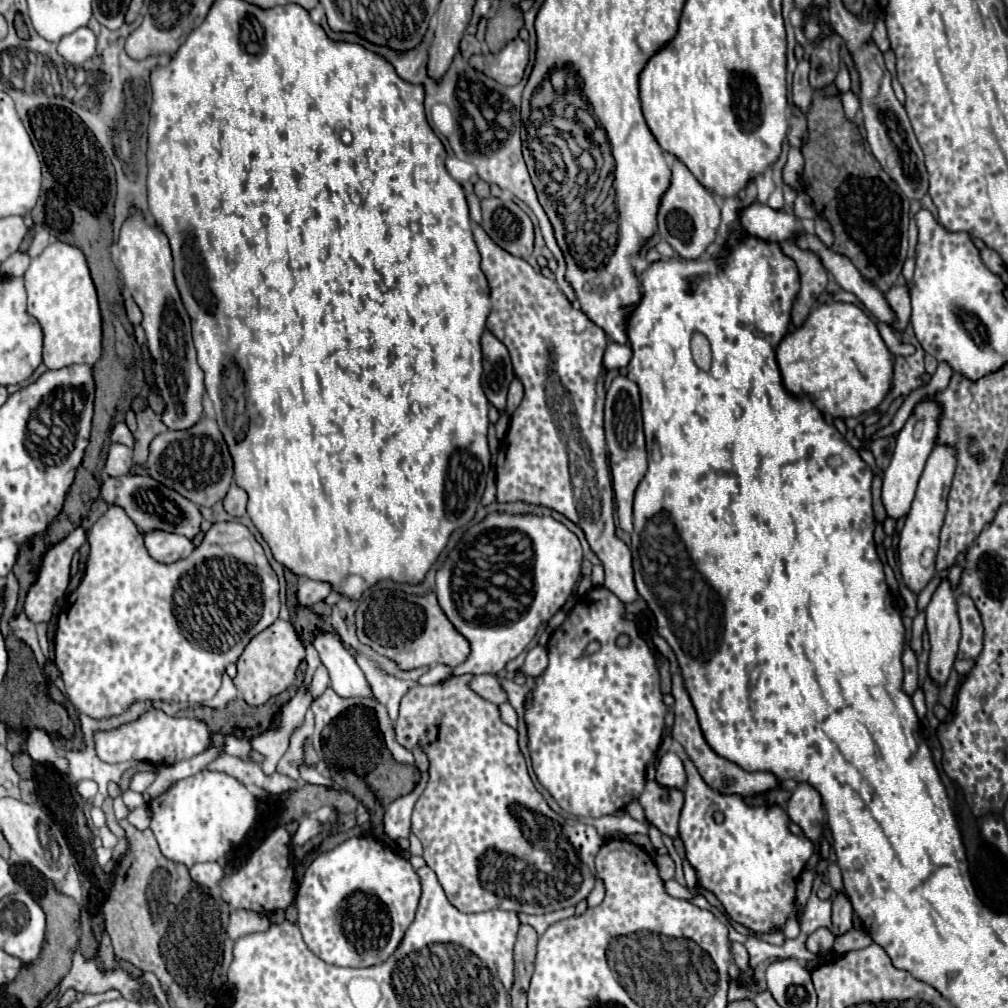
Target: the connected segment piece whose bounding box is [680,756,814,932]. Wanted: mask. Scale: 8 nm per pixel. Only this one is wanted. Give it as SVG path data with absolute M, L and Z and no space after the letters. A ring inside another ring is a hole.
M684 756L688 782L684 788L684 806L680 814L680 838L686 848L688 862L696 868L698 884L710 890L726 908L728 916L754 932L776 932L784 928L786 918L798 916L794 892L800 872L814 854L814 844L808 838L794 836L788 828L788 814L782 806L748 806L738 794L720 794L712 790L698 774L694 762ZM722 812L724 820L716 822L714 814Z

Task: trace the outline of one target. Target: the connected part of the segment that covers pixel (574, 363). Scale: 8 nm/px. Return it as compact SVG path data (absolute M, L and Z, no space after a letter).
M474 224L474 240L482 256L482 272L490 284L492 312L488 316L486 328L500 338L508 348L514 374L524 386L524 398L512 414L510 428L500 442L496 460L496 484L498 500L512 502L522 500L530 504L542 504L562 512L574 524L578 524L590 548L602 560L606 580L604 586L612 590L624 604L636 602L640 596L634 586L632 554L630 548L614 534L614 490L608 466L604 426L602 426L602 404L604 404L604 370L602 356L606 350L606 334L594 322L590 322L582 310L574 310L568 298L560 292L558 284L540 272L536 272L524 258L516 258L496 246L482 226Z

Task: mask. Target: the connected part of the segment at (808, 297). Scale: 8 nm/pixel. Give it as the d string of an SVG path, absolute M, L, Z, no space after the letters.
M782 242L780 244L784 254L788 254L790 258L794 258L798 270L800 270L800 294L794 302L794 310L792 310L792 322L796 328L800 328L808 316L808 312L812 310L812 306L816 304L820 292L826 290L828 286L828 272L824 270L820 258L808 250L800 250L794 242Z

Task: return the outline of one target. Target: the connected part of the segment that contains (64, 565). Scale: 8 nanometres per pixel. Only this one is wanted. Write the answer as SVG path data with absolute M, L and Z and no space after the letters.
M78 526L76 530L72 530L66 538L62 538L58 544L52 544L46 548L42 560L40 560L40 568L36 572L36 582L30 586L30 590L26 592L26 600L24 600L24 614L28 616L28 620L32 620L34 624L38 622L50 622L52 618L52 608L56 604L56 600L60 596L64 596L68 582L70 582L70 562L74 552L86 542L86 528Z

